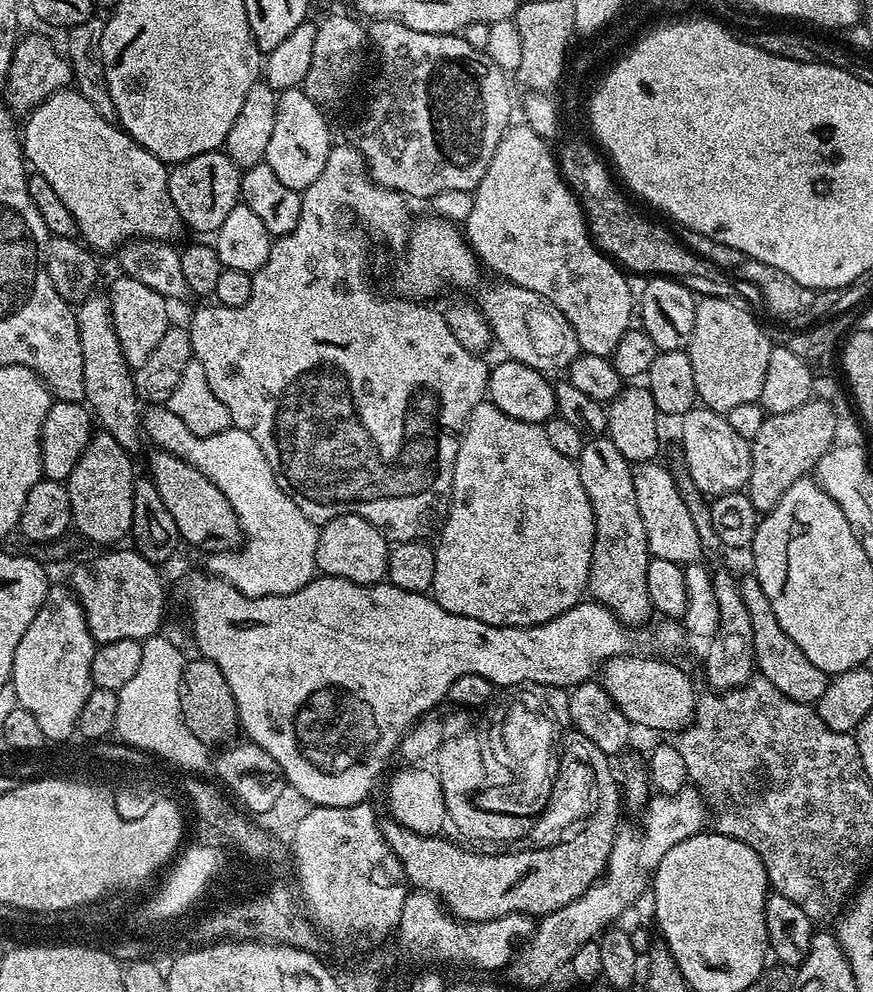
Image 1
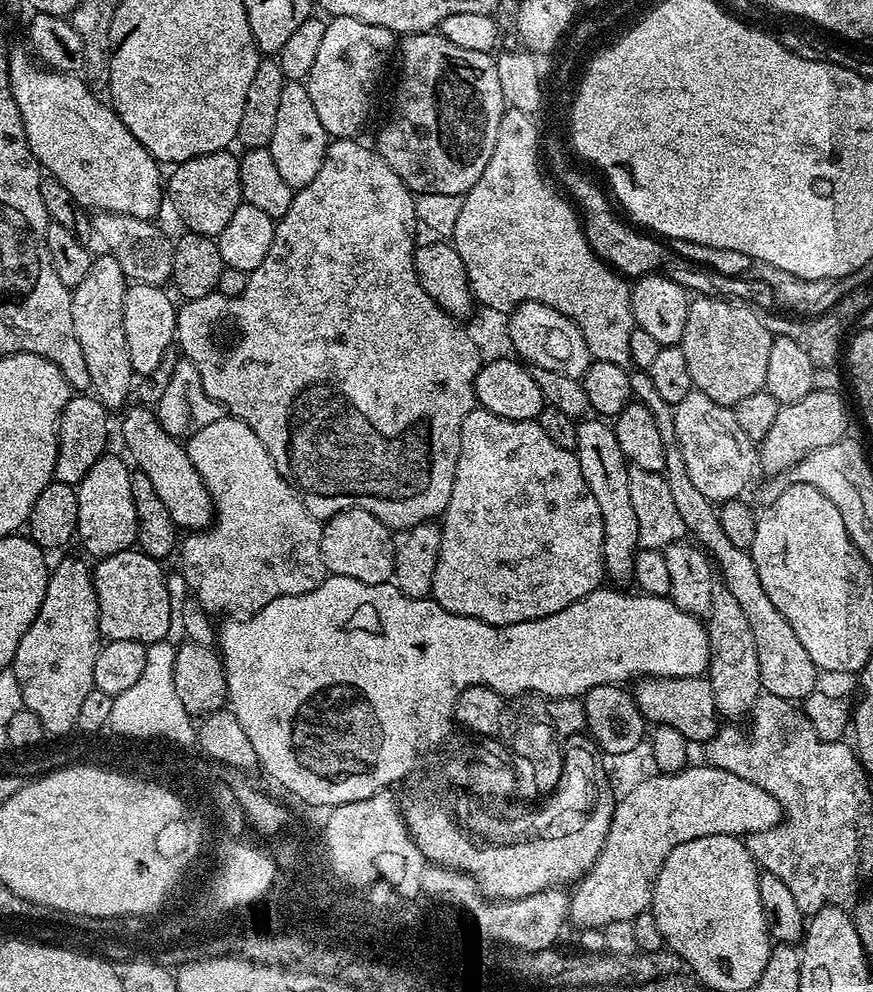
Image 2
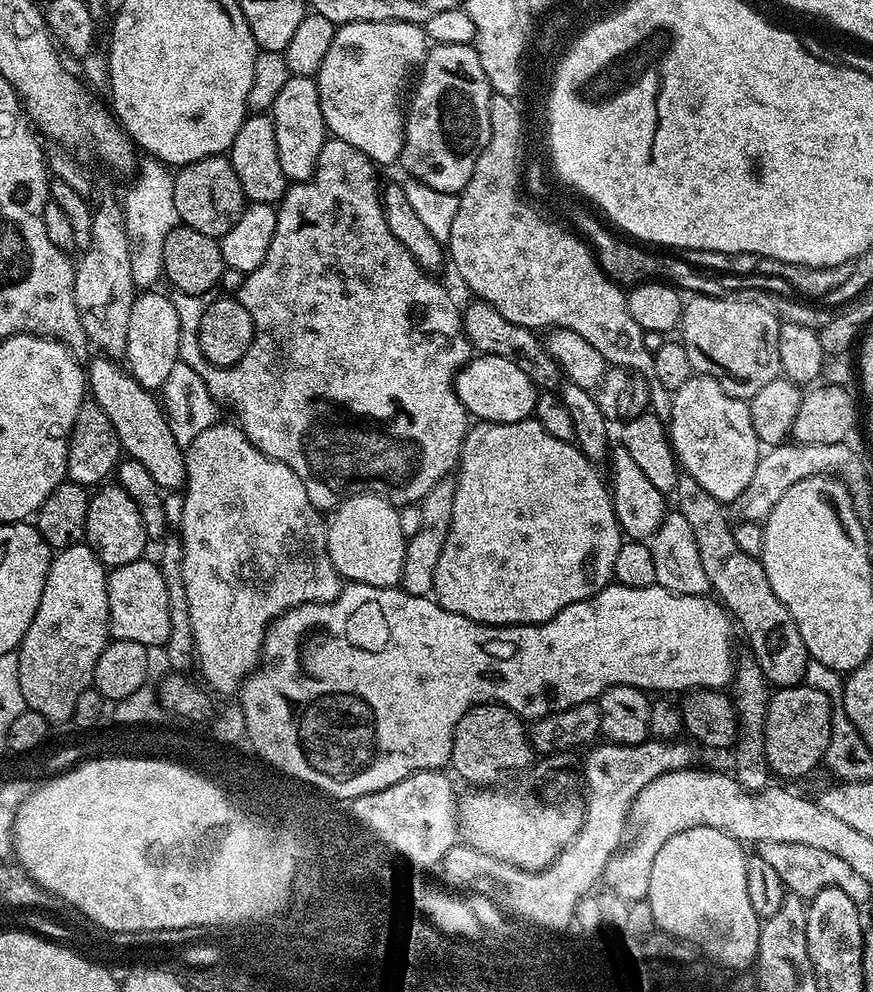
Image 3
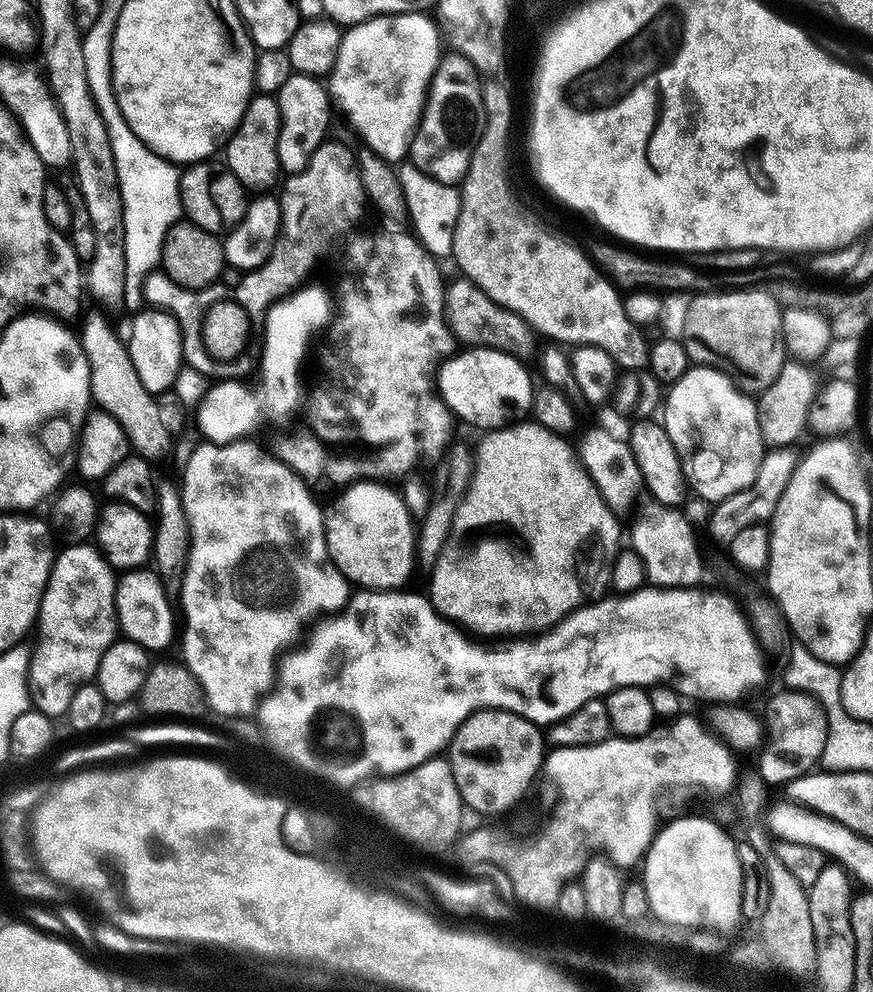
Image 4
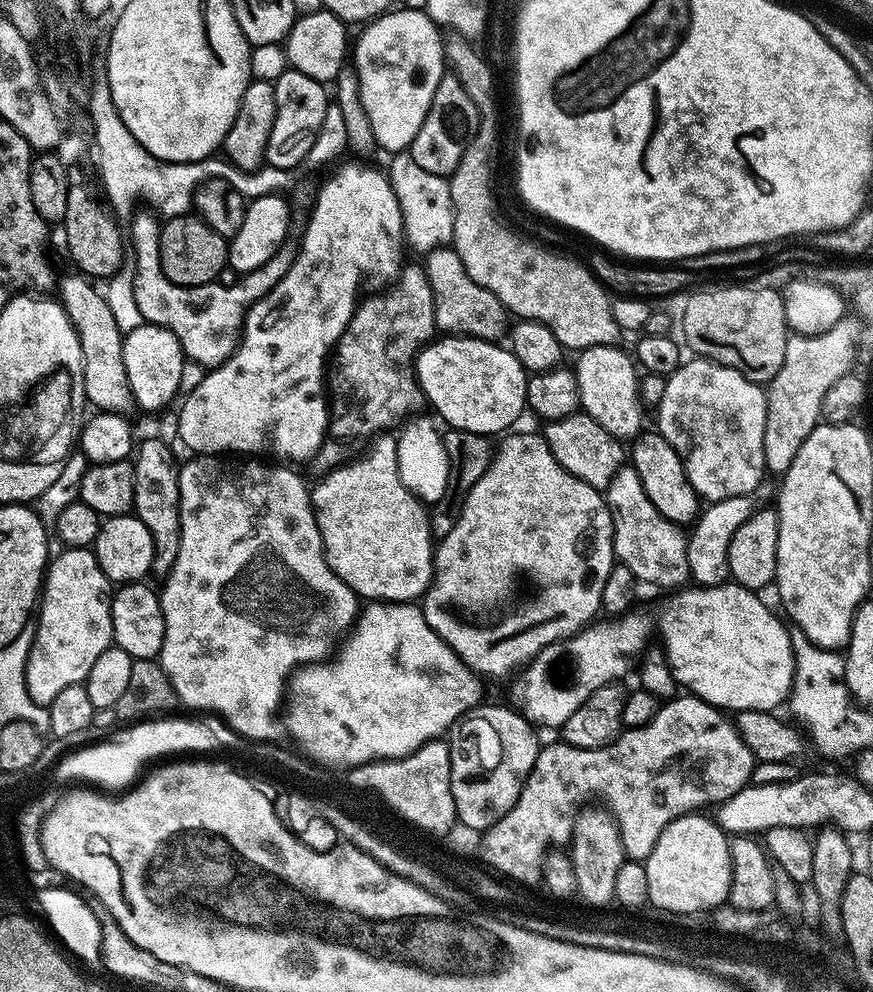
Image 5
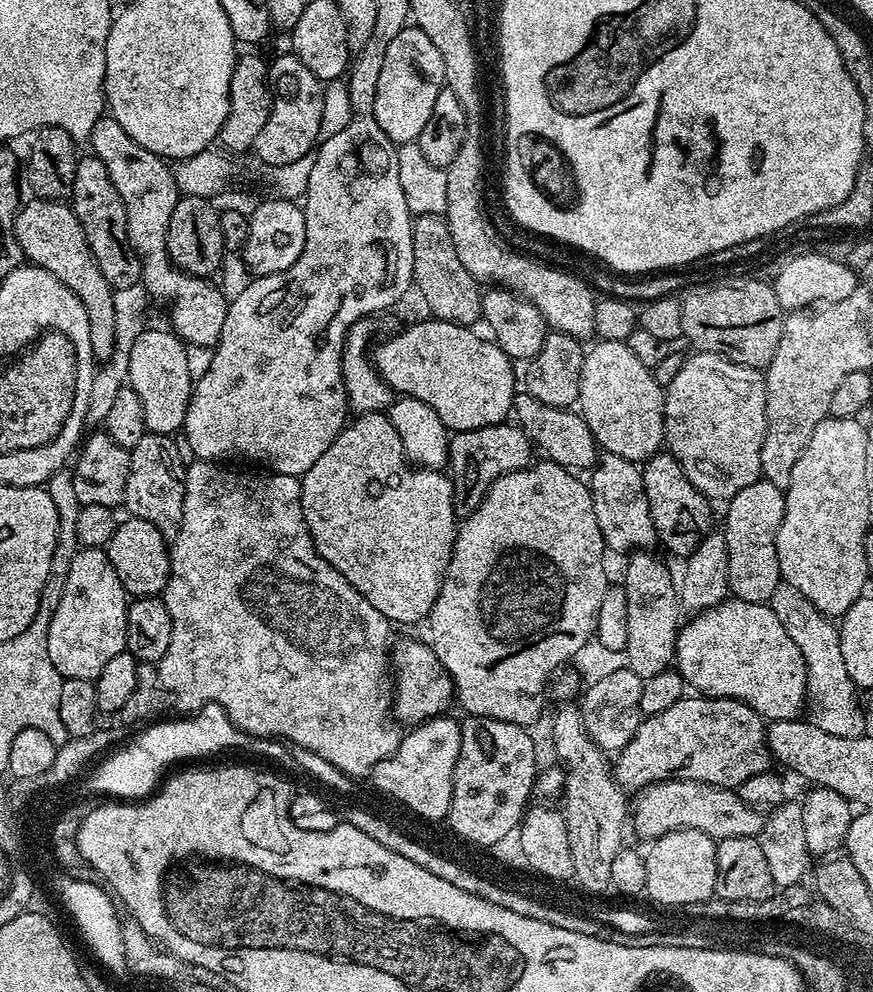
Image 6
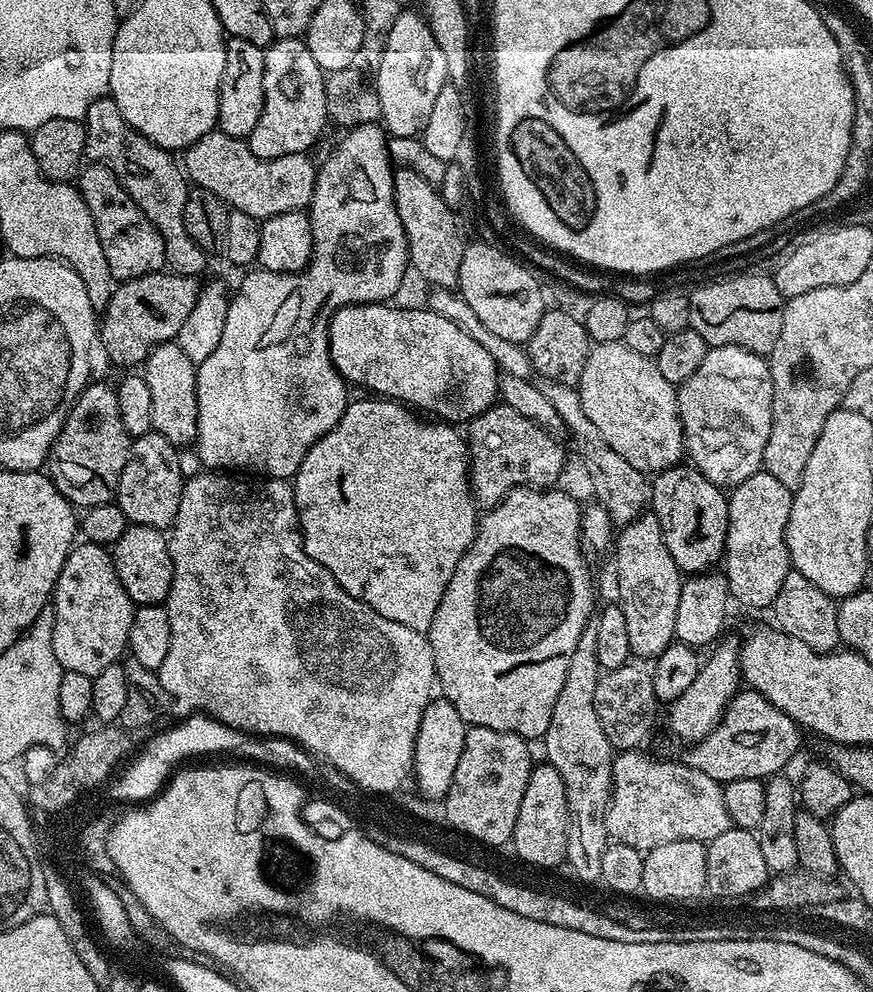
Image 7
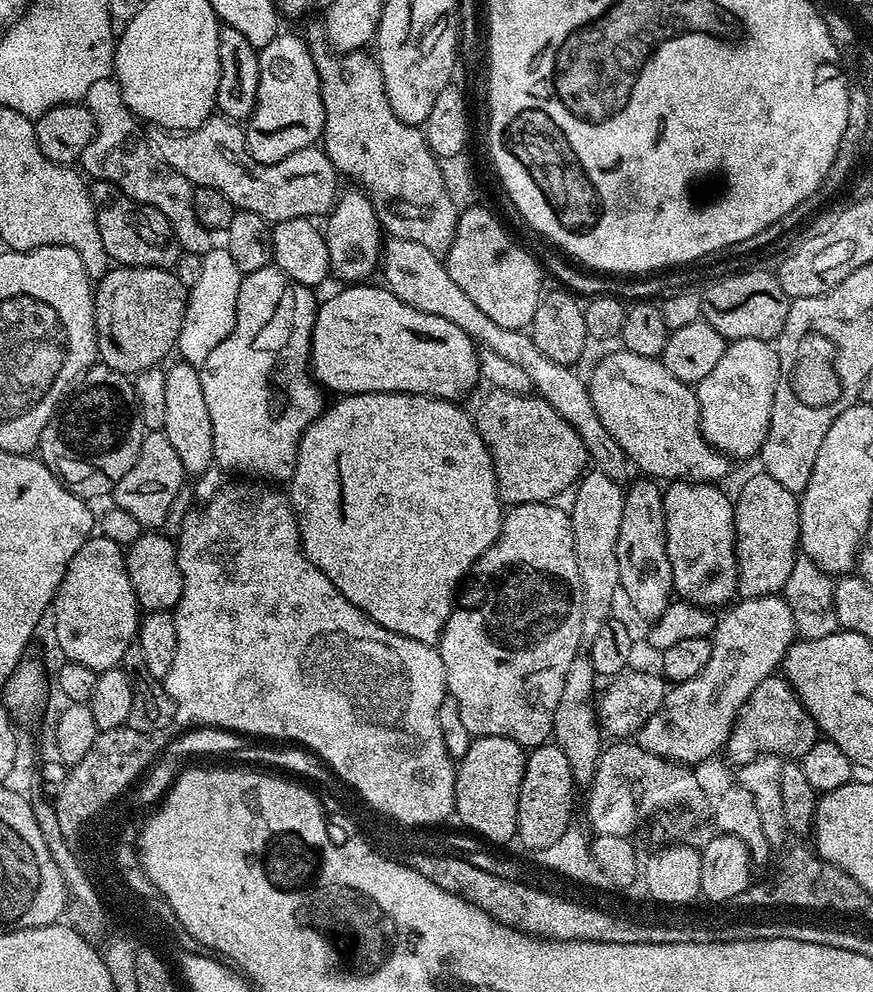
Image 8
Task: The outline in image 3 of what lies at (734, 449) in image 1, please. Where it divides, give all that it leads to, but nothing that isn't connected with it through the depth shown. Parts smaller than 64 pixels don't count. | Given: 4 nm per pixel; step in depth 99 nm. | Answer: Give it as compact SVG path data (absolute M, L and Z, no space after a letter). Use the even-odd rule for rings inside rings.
M693 374L686 386L672 393L670 435L679 467L716 500L731 502L738 498L754 478L762 445L754 434L754 422L750 422L748 401L726 394L714 378Z

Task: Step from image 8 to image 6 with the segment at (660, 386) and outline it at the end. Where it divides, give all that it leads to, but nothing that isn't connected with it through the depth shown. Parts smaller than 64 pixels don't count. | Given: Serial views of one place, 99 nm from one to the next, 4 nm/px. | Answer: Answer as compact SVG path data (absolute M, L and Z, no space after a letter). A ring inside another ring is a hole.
M600 340L584 354L578 411L604 452L643 462L664 444L664 388L625 342Z

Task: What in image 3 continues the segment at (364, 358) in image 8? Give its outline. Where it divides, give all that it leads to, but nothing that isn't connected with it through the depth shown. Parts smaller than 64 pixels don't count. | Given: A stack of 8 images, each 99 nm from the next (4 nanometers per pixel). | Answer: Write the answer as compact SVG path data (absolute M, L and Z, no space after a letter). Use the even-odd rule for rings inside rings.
M477 355L456 375L456 393L469 417L490 424L509 424L529 419L536 411L536 385L506 358Z

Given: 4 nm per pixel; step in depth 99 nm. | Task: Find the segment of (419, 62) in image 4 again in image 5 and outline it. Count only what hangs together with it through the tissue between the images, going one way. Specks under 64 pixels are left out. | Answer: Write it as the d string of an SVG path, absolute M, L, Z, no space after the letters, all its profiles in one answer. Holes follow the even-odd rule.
M401 7L401 12L389 10L376 17L367 25L357 44L354 44L354 65L358 72L361 102L373 126L373 134L377 145L383 147L388 154L395 154L411 149L414 138L430 110L430 102L434 102L434 90L438 90L440 79L446 74L444 58L445 37L440 36L441 29L428 17L427 11Z

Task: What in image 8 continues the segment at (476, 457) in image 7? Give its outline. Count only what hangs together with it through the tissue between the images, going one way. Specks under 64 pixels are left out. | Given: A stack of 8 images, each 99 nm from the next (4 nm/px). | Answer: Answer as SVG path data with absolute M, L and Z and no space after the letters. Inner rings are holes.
M492 388L489 396L480 404L480 409L474 412L478 434L486 442L488 452L492 456L492 465L496 475L496 485L501 501L505 505L546 504L555 501L564 491L571 489L583 477L590 461L588 451L578 438L574 426L550 406L541 396L523 392L507 392L501 388Z

